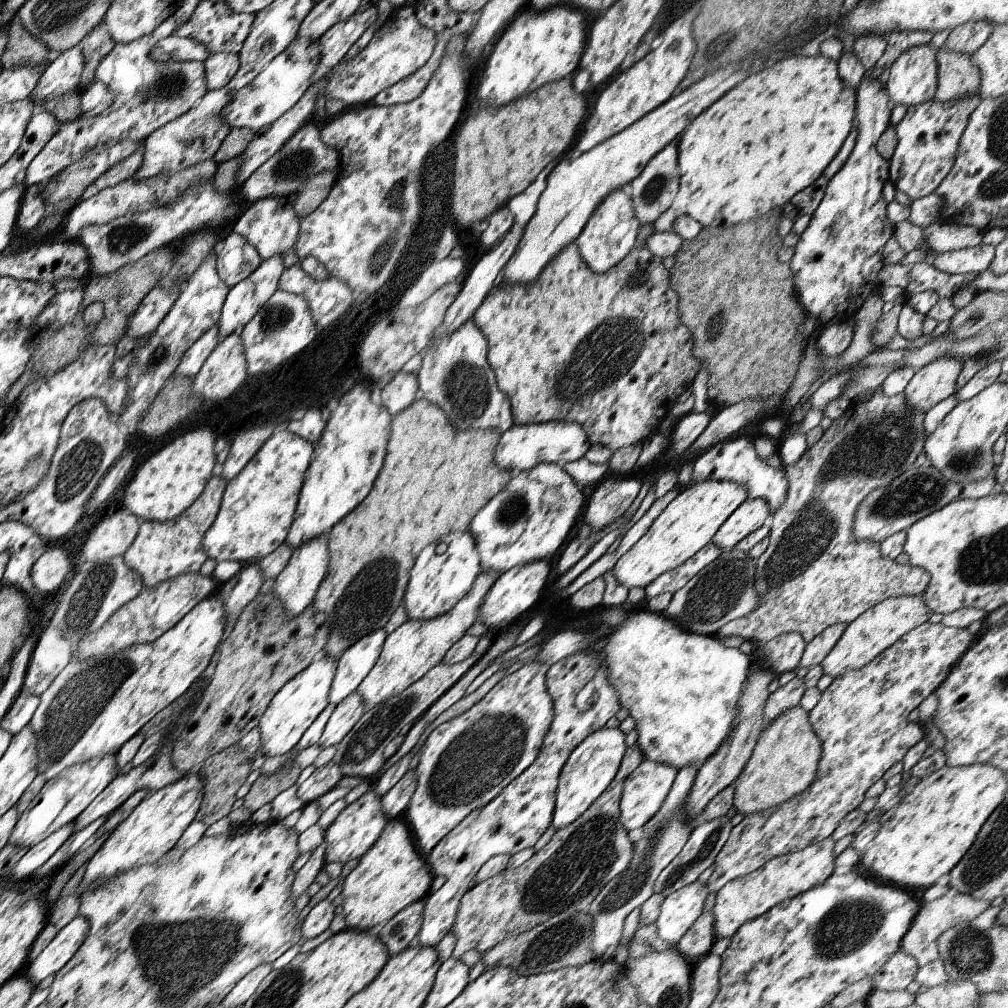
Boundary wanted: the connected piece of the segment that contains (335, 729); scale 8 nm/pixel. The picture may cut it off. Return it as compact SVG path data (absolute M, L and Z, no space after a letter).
M358 691L349 694L348 698L344 698L334 712L328 715L329 719L326 721L317 745L324 749L340 744L365 711L363 698Z

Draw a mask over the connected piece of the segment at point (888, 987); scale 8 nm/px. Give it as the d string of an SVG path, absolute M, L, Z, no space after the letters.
M896 952L890 960L874 974L874 991L898 992L907 988L915 980L919 970L918 962L904 954Z

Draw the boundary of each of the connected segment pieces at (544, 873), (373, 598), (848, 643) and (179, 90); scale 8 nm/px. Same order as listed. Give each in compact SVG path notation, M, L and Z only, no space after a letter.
M638 744L627 748L621 766L610 786L592 802L592 806L581 814L580 818L576 818L570 826L554 832L550 842L522 865L514 869L507 868L504 872L473 885L470 890L466 891L461 898L457 917L451 928L457 938L452 957L460 959L462 954L468 950L477 950L483 954L505 938L529 931L564 910L588 911L590 903L604 888L604 885L612 882L612 878L624 873L624 870L628 870L632 856L634 856L633 837L621 823L619 805L626 778L640 766L643 759L644 752L640 750Z
M421 395L404 409L401 413L394 415L391 420L390 432L388 432L388 445L386 446L386 458L384 465L374 482L372 491L366 499L354 508L348 516L344 516L340 523L336 524L328 534L328 554L330 554L330 562L328 562L327 574L324 580L320 582L320 586L313 598L314 610L316 612L324 612L328 616L330 625L330 634L328 634L328 642L326 642L326 656L338 660L341 654L348 650L354 642L364 638L366 634L372 634L375 630L382 630L386 626L390 616L394 614L396 609L403 604L403 596L410 579L410 570L415 564L416 558L420 552L440 538L454 532L468 531L468 526L472 522L472 518L476 516L476 512L485 506L499 491L509 482L511 474L500 469L494 462L494 450L496 444L502 437L499 430L456 430L451 422L446 418L445 410L441 409L436 403L425 400Z
M892 596L882 600L880 604L866 610L847 626L838 643L821 663L823 674L836 679L850 670L864 668L868 662L872 662L874 658L884 653L884 650L890 648L896 640L903 638L904 634L925 624L931 615L932 613L924 604L923 596Z
M165 18L150 33L145 34L134 42L128 44L115 44L115 48L100 62L96 70L95 81L100 81L108 86L108 90L112 92L112 103L104 112L100 112L97 116L88 116L85 119L77 119L68 121L61 125L60 130L50 138L50 141L42 148L42 151L30 162L25 176L25 184L46 183L52 176L55 176L60 170L66 168L79 160L84 154L90 150L96 152L104 152L112 146L116 146L121 141L142 142L148 138L155 130L161 126L168 124L180 115L186 114L192 106L195 106L201 98L208 92L205 75L205 64L202 61L192 62L174 62L155 61L151 57L151 48L164 37L172 35L172 31L176 26L175 18Z

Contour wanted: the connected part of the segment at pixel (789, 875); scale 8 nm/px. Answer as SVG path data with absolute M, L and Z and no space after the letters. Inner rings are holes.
M824 838L803 850L772 858L765 866L742 878L736 878L720 888L713 907L715 939L731 938L746 922L768 913L774 906L787 899L795 898L814 886L822 884L835 868L832 838Z

